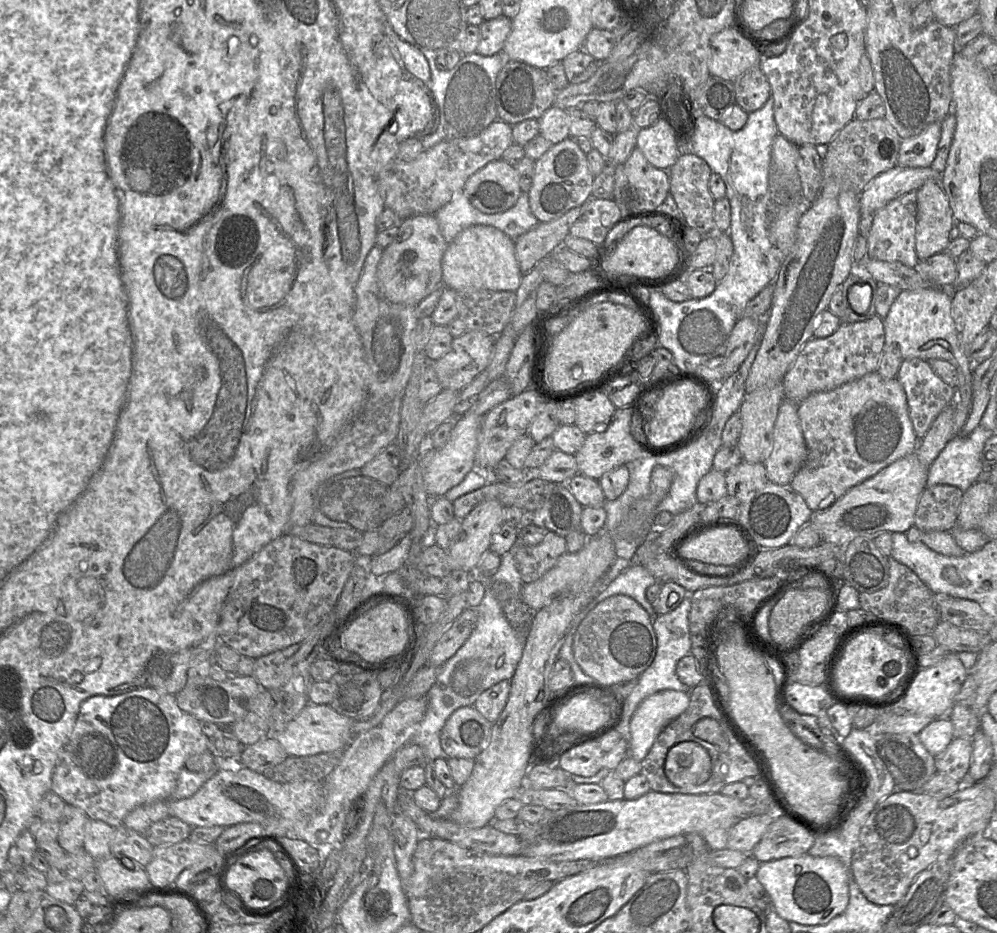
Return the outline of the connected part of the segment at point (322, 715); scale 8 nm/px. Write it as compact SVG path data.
M308 703L305 708L276 735L288 756L303 757L319 753L343 751L352 741L353 719L338 714L330 705Z

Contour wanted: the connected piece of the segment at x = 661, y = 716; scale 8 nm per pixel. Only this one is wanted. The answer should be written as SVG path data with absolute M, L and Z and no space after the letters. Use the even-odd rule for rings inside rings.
M661 690L645 698L633 713L629 729L628 755L641 762L656 737L689 706L689 693Z

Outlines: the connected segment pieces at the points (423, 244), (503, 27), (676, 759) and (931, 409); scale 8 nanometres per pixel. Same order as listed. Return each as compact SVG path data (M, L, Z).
M418 215L401 220L394 241L383 249L377 267L382 295L392 303L417 306L442 283L442 257L448 246L435 215Z
M503 15L491 20L484 20L479 26L480 42L475 53L482 56L502 53L511 26L511 19Z
M684 741L672 746L666 755L664 773L678 787L699 785L710 777L712 760L699 744Z
M919 358L903 359L896 377L905 390L909 417L915 434L918 439L921 439L939 413L954 403L957 389L944 382L935 374L927 361Z

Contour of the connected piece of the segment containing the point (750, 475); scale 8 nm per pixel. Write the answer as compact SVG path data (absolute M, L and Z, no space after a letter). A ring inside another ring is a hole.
M740 462L726 474L727 494L745 501L768 482L763 463Z

